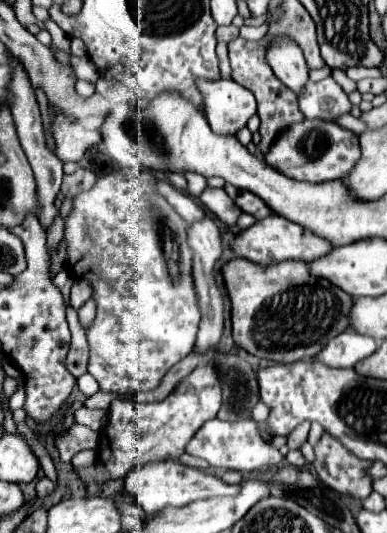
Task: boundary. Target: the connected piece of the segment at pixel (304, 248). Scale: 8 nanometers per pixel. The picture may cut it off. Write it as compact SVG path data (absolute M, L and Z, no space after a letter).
M273 213L267 219L255 221L249 229L239 231L231 243L231 249L237 257L245 257L259 265L271 265L271 263L279 263L279 261L287 261L287 259L309 263L311 259L319 259L319 255L327 255L333 249L333 245L327 239L319 239L315 233Z

